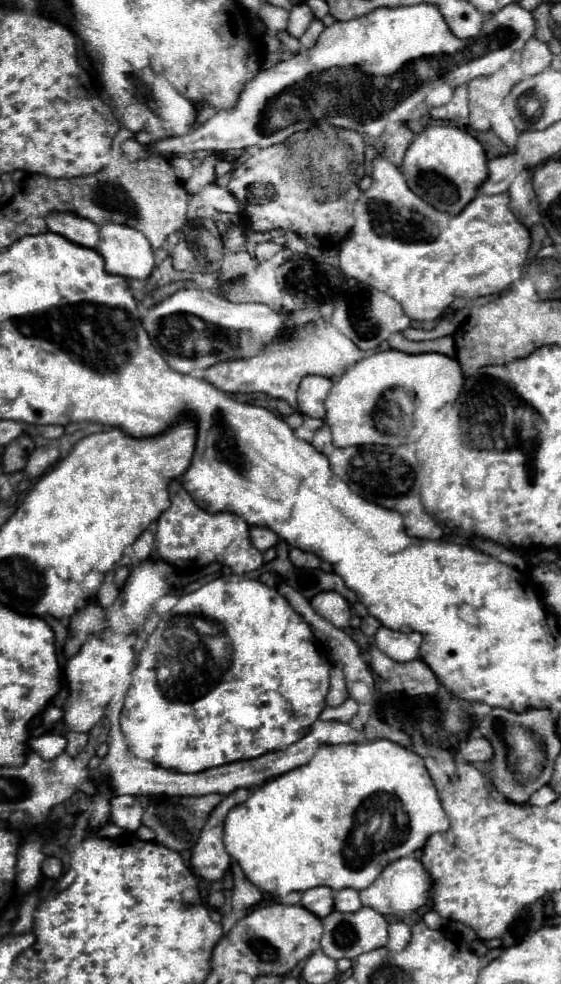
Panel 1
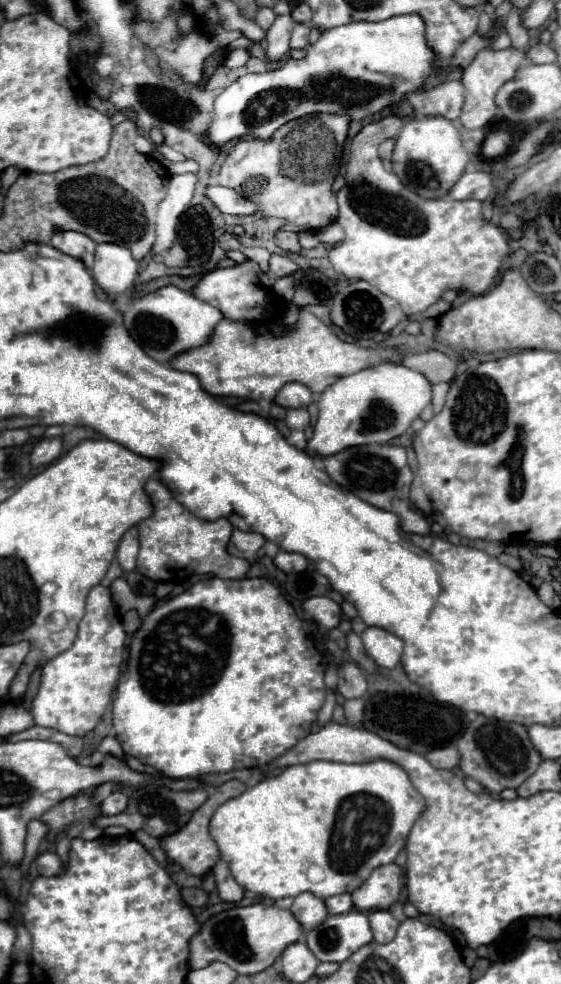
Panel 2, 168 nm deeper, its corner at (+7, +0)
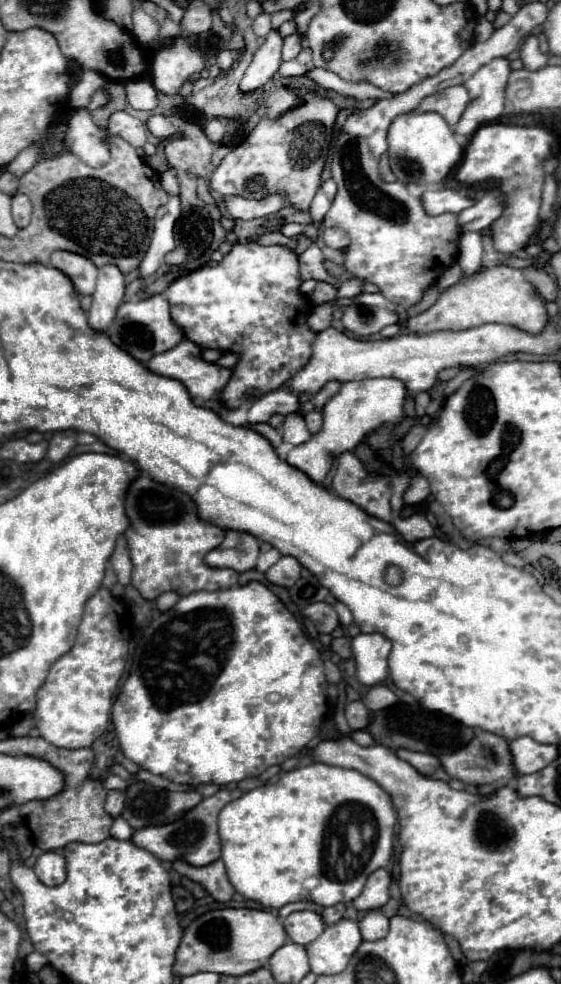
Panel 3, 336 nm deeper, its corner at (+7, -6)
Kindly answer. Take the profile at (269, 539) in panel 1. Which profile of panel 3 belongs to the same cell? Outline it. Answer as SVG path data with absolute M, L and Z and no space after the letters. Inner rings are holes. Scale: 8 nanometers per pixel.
M227 530L225 540L205 554L209 568L231 568L235 572L247 572L255 568L259 556L259 540L247 532Z

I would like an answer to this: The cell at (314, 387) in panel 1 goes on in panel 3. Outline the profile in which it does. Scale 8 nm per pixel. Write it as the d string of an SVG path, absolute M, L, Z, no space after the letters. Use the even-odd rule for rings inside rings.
M279 388L269 394L259 396L253 406L249 408L247 422L257 424L257 422L267 422L273 414L293 414L299 408L299 398L295 392Z

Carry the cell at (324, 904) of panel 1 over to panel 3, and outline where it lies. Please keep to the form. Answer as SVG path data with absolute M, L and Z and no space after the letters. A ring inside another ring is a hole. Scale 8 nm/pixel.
M309 910L289 914L283 920L283 926L285 926L285 932L287 932L289 940L295 942L295 944L301 944L301 946L311 944L325 930L325 924L323 924L321 916L315 914L315 912L309 912Z

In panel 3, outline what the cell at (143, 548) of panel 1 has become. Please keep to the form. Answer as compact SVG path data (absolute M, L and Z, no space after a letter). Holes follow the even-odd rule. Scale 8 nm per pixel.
M123 536L117 538L115 550L113 550L109 562L111 562L111 568L113 568L115 574L117 574L117 582L119 582L119 584L129 584L129 582L131 582L133 564L131 564L129 550L127 550L127 542L125 542Z

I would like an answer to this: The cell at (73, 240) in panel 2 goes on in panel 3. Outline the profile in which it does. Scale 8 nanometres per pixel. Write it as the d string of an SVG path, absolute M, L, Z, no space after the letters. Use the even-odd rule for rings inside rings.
M57 250L51 254L51 266L61 270L71 280L79 296L91 296L95 292L97 266L89 258L83 258L73 252Z

